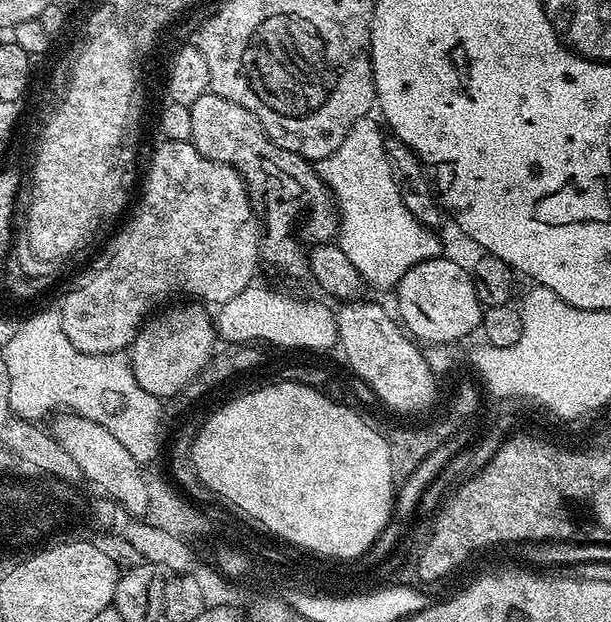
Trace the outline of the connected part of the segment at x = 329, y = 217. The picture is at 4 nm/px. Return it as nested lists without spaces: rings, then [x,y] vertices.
[[[207,93],[191,105],[190,112],[190,142],[194,148],[212,161],[234,167],[246,182],[251,204],[264,220],[264,234],[260,239],[261,258],[290,275],[305,276],[308,248],[331,242],[340,231],[340,216],[334,196],[318,176],[315,164],[296,153],[280,149],[280,145],[270,140],[256,116],[248,113],[244,105],[236,105],[236,101]]]

